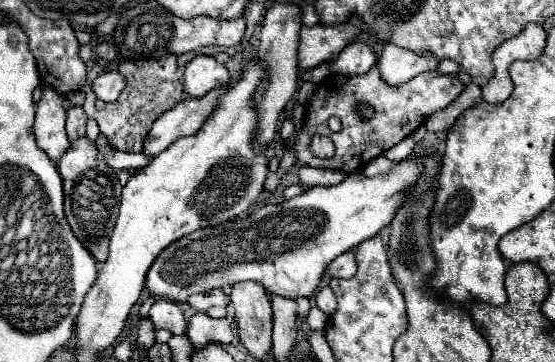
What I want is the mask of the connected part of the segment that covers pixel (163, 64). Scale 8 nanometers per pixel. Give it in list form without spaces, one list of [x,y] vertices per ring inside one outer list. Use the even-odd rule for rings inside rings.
[[[165,55],[161,59],[143,59],[143,61],[121,61],[119,73],[125,77],[127,85],[115,103],[107,103],[105,109],[95,111],[91,117],[97,121],[101,133],[115,145],[117,151],[139,153],[143,149],[143,141],[151,131],[153,121],[175,107],[185,99],[183,83],[177,77],[177,57]]]

